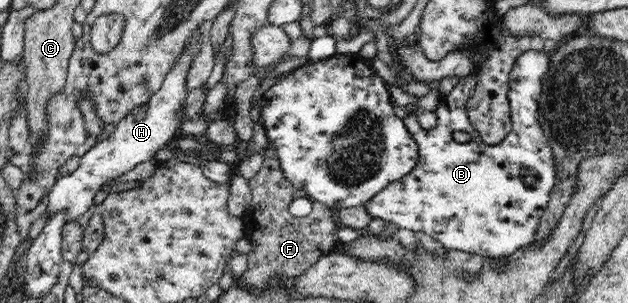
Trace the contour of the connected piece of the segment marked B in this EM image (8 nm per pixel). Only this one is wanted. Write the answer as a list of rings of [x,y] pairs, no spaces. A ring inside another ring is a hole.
[[[533,50],[517,58],[510,74],[508,94],[512,130],[499,144],[485,144],[468,117],[466,102],[477,82],[473,73],[460,78],[450,94],[442,97],[441,108],[434,110],[439,122],[433,130],[423,130],[418,124],[418,115],[409,111],[403,123],[418,146],[419,156],[416,167],[403,178],[388,184],[363,204],[371,218],[393,222],[399,229],[406,228],[413,232],[429,234],[451,251],[478,254],[493,260],[511,256],[516,250],[530,247],[536,239],[540,220],[552,199],[553,187],[556,186],[557,171],[554,154],[538,122],[538,102],[543,92],[545,72],[550,66],[550,56],[549,52]],[[455,131],[470,134],[471,141],[457,143],[453,139]]]

